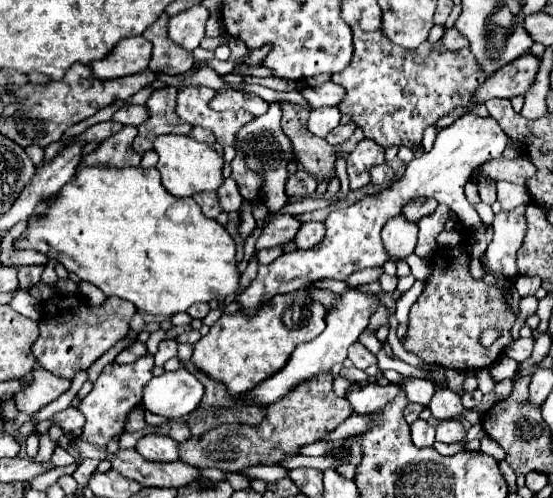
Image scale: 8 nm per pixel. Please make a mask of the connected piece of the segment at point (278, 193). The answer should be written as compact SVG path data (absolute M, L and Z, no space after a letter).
M271 103L269 111L267 111L267 119L257 117L253 123L247 123L237 135L237 143L239 143L239 147L243 147L243 153L247 155L247 165L253 171L263 171L263 177L267 179L267 187L263 187L263 191L267 191L265 205L271 213L279 211L287 203L287 195L285 195L287 163L293 161L291 143L289 143L287 135L283 135L279 121L281 121L281 107L277 103Z

